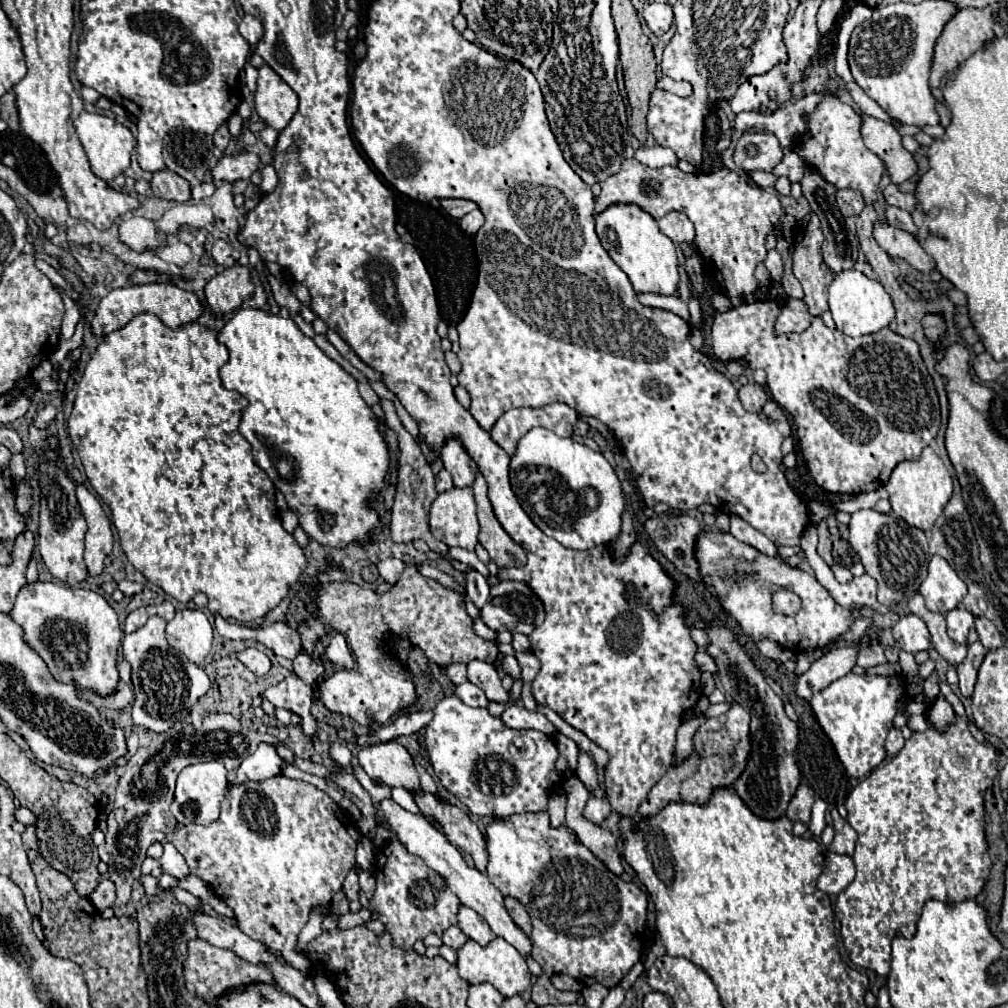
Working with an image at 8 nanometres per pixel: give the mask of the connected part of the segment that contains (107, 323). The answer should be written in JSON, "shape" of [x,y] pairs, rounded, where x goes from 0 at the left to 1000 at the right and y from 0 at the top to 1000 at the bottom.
{"shape":[[[150,281],[150,283],[132,283],[132,285],[112,287],[108,293],[104,293],[98,299],[94,314],[90,318],[90,330],[96,334],[102,334],[114,326],[120,326],[122,322],[126,322],[126,318],[130,318],[138,311],[152,311],[166,324],[176,326],[184,320],[193,318],[199,313],[199,301],[191,291],[182,289],[170,281]]]}

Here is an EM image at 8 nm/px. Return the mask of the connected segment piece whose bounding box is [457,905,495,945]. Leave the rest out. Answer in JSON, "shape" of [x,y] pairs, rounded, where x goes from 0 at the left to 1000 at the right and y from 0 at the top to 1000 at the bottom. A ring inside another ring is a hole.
{"shape":[[[457,900],[453,906],[453,920],[469,934],[473,934],[475,938],[483,938],[483,934],[491,932],[491,926],[487,924],[487,920],[483,918],[483,914],[471,906],[465,900]]]}

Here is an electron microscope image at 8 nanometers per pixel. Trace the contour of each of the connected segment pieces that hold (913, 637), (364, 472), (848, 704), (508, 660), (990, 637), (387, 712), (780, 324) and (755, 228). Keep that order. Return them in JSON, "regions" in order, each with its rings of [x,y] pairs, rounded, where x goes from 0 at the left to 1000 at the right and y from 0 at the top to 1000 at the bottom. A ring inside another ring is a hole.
{"regions":[[[[906,608],[890,616],[890,620],[886,622],[886,632],[888,632],[888,642],[886,642],[888,646],[898,644],[902,648],[910,648],[924,642],[924,630],[918,616]]],[[[235,307],[215,330],[215,336],[227,348],[227,358],[219,364],[223,386],[231,386],[247,398],[239,412],[237,430],[249,439],[257,463],[283,491],[287,505],[297,511],[297,521],[318,541],[340,543],[350,537],[364,539],[368,525],[376,517],[366,495],[382,481],[380,471],[386,465],[386,447],[382,436],[376,432],[370,408],[356,392],[354,378],[336,360],[326,356],[309,334],[301,332],[291,316],[259,307]],[[283,453],[285,457],[293,457],[289,469],[287,461],[281,459]]],[[[842,668],[807,689],[803,695],[811,717],[826,737],[826,743],[842,771],[858,771],[878,753],[876,735],[884,723],[886,711],[890,709],[890,697],[898,689],[896,678],[896,670],[878,672]]],[[[501,650],[499,652],[499,664],[503,670],[507,670],[509,674],[517,674],[517,662],[511,654],[511,650]]],[[[967,612],[967,624],[971,628],[971,636],[975,638],[975,642],[979,644],[993,642],[993,630],[979,612]]],[[[404,559],[398,574],[380,590],[372,588],[370,584],[360,584],[352,578],[326,578],[326,580],[322,580],[316,586],[316,616],[309,616],[309,620],[301,620],[301,624],[295,624],[299,630],[299,636],[301,636],[301,648],[311,650],[313,636],[316,632],[320,632],[320,624],[324,624],[324,620],[328,620],[328,624],[332,624],[332,626],[342,626],[344,638],[346,638],[346,642],[354,654],[354,662],[334,666],[324,676],[318,676],[316,678],[318,695],[322,697],[322,701],[326,705],[346,709],[356,719],[364,719],[364,721],[374,721],[374,719],[384,717],[392,705],[406,701],[412,695],[412,680],[408,680],[408,672],[404,672],[404,666],[396,664],[396,660],[392,660],[392,654],[386,648],[380,648],[380,632],[382,632],[380,628],[388,626],[388,628],[394,628],[398,632],[406,632],[408,638],[418,642],[428,656],[432,656],[434,660],[439,660],[439,662],[453,658],[453,656],[463,658],[467,654],[489,658],[489,654],[495,648],[489,638],[471,630],[471,626],[467,622],[469,614],[461,606],[461,590],[439,582],[432,574],[420,572],[414,566],[412,559]]],[[[783,297],[777,311],[773,313],[771,320],[769,320],[769,328],[771,332],[777,332],[777,330],[795,330],[799,328],[807,318],[807,313],[803,311],[799,299],[793,299],[793,297]]],[[[620,158],[616,170],[596,182],[590,211],[596,211],[610,199],[632,201],[650,217],[656,217],[664,209],[680,211],[689,223],[688,241],[691,250],[698,261],[707,263],[711,277],[727,303],[735,303],[737,295],[743,295],[753,287],[747,269],[749,263],[759,257],[759,235],[775,215],[771,193],[753,186],[743,186],[739,178],[721,166],[709,172],[678,172],[674,166],[646,168],[632,158]]]]}

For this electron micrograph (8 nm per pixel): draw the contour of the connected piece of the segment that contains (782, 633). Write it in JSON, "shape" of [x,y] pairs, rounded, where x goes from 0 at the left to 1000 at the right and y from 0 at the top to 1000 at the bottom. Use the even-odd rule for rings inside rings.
{"shape":[[[693,529],[689,535],[689,555],[693,559],[693,570],[697,578],[709,584],[717,604],[731,614],[735,626],[747,638],[753,638],[761,632],[787,648],[795,648],[797,644],[824,638],[840,628],[848,616],[844,606],[830,600],[822,586],[807,570],[795,566],[793,563],[783,563],[773,551],[757,551],[749,543],[731,537],[725,529]],[[769,580],[771,584],[793,584],[797,600],[791,610],[775,610],[765,604],[765,588],[769,586]]]}

